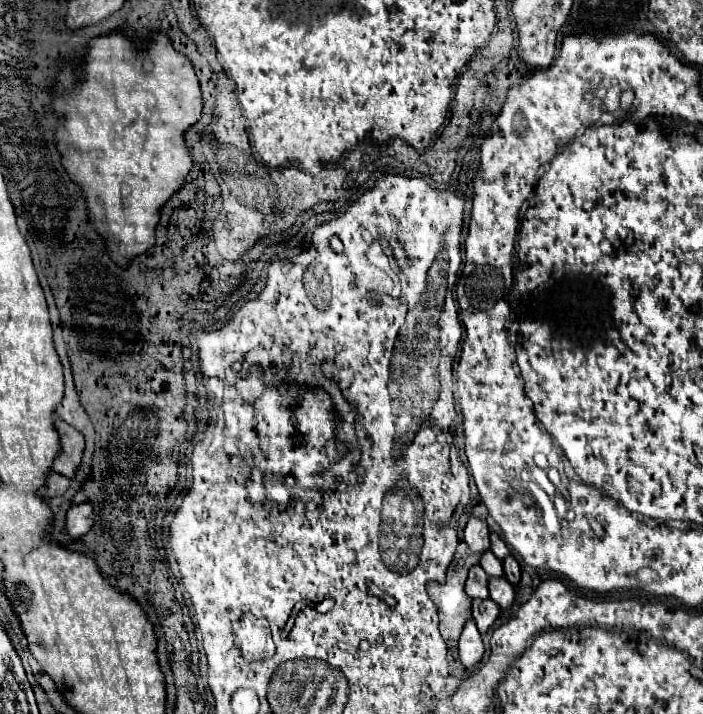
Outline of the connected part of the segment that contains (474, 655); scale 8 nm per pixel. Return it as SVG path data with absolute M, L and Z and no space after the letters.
M469 620L459 638L459 660L467 670L471 670L475 668L475 664L481 662L481 658L483 658L483 640L473 620Z

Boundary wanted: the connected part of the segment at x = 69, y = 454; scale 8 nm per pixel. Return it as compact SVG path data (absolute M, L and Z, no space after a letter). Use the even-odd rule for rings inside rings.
M61 418L55 420L55 428L59 432L61 450L55 456L55 460L51 464L51 470L57 472L57 474L63 474L67 478L73 478L75 468L81 462L81 454L83 454L83 448L85 448L85 440L83 440L81 432L77 432L73 426L69 426L67 422L63 422Z

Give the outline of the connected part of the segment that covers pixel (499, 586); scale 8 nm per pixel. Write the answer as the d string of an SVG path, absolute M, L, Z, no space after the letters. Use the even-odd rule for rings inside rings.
M489 578L489 592L491 600L495 600L501 610L511 608L515 598L515 588L505 578Z

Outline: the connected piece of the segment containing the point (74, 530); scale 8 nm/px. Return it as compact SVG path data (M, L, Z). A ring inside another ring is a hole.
M75 504L65 516L65 534L71 538L83 536L93 524L93 510L89 504Z

